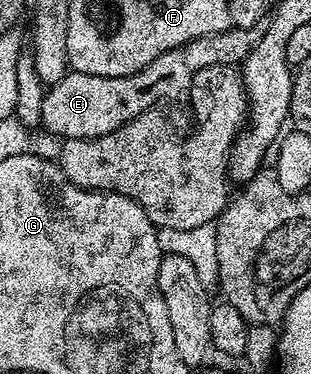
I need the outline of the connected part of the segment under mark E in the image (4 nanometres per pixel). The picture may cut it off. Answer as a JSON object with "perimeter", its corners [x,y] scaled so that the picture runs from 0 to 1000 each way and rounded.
{"perimeter":[[[859,61],[814,70],[743,70],[711,91],[666,91],[543,134],[457,190],[415,206],[302,206],[296,198],[222,190],[196,217],[167,225],[138,257],[132,286],[135,342],[193,372],[318,372],[370,353],[453,302],[534,273],[569,275],[611,257],[617,211],[646,184],[672,176],[778,171],[797,142],[852,94]]]}

